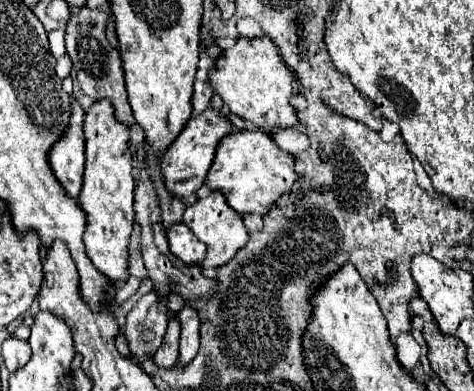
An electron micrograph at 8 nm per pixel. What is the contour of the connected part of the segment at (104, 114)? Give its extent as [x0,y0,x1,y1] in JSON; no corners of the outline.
[78,99,134,283]

